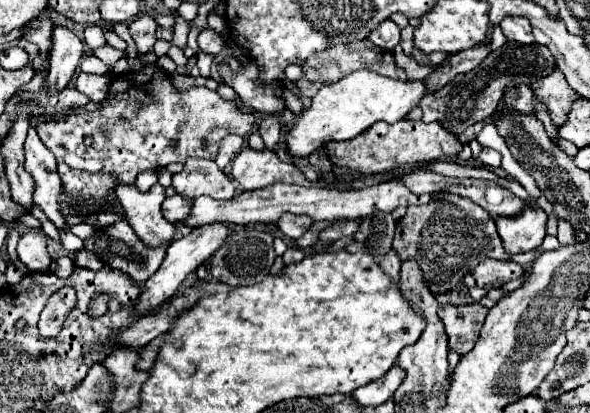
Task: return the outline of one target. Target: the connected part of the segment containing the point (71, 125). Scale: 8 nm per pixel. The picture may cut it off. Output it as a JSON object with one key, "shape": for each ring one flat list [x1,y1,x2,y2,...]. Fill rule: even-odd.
{"shape":[[147,65,137,73,117,75,101,105,97,111,45,121,35,127,43,145,57,159,65,193,85,203,103,199,115,201,115,181,133,185,141,171,161,171,173,161,185,163,187,157,215,159,225,135,235,133,247,137,255,123,251,113,241,113,233,101,221,99,217,91,207,87,193,87,183,93,175,91,169,75,155,65],[85,137,91,137,91,145,85,145],[203,141,207,141,207,147,203,147],[67,153,81,159,97,159,103,163,103,169,97,173,75,171,65,163]]}

